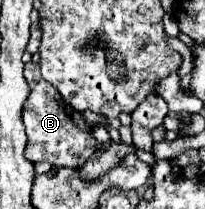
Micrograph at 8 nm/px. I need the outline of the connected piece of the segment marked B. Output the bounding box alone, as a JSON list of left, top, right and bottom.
[24,61,98,169]

